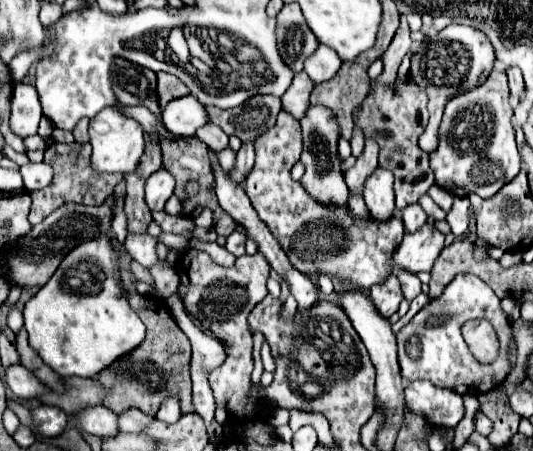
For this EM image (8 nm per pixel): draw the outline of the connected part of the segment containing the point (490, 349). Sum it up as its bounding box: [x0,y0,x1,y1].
[462,320,499,363]

